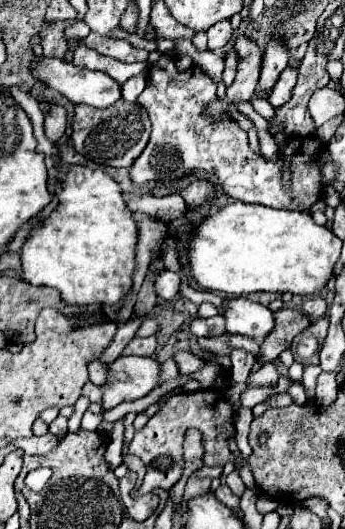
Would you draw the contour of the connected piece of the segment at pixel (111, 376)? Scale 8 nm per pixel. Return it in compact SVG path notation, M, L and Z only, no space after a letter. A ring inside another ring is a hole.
M119 355L107 367L103 389L103 409L113 409L123 401L145 397L159 381L161 363L151 357L125 357Z

